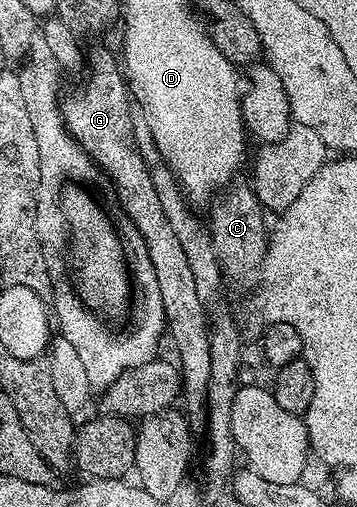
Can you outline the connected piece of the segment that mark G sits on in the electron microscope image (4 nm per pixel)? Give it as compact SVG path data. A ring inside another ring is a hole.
M93 49L88 50L87 53L87 72L89 71L89 79L86 85L81 85L78 89L73 89L64 94L61 99L61 114L65 120L65 125L69 129L69 133L77 140L77 144L81 146L85 151L86 157L89 158L90 162L94 166L98 165L107 176L113 180L113 189L117 192L117 197L121 200L121 209L129 216L129 221L133 224L132 228L137 232L143 240L145 240L145 253L149 257L151 267L155 267L155 280L159 283L159 295L163 298L163 310L166 312L166 323L168 325L167 337L170 341L173 340L173 349L177 352L177 358L175 358L176 364L179 366L179 372L181 375L181 391L179 394L180 400L185 400L185 406L183 406L183 412L189 422L189 429L194 435L204 434L205 431L205 420L207 419L207 389L211 383L211 343L209 342L209 316L205 314L205 308L203 303L199 299L199 291L195 291L195 275L191 275L191 263L187 263L187 255L183 255L183 243L179 243L179 239L175 236L175 231L171 231L171 223L167 223L167 215L163 211L163 206L159 204L159 195L155 195L155 183L151 183L151 175L149 174L149 168L147 163L141 157L141 151L139 148L139 141L133 138L133 113L129 110L129 93L131 97L131 89L127 84L126 74L123 72L122 66L119 64L119 57L112 53L109 49Z

